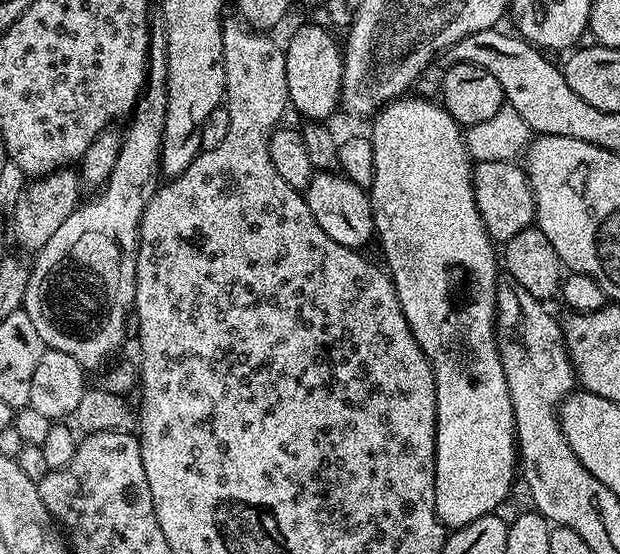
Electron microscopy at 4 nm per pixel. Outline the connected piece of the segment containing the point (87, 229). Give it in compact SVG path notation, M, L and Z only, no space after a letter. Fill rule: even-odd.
M155 18L151 20L151 37L149 38L149 54L147 55L147 85L143 87L143 93L139 96L138 102L135 103L135 111L130 117L129 123L123 132L123 145L120 147L120 156L117 158L113 172L109 174L100 195L96 200L80 203L78 208L73 210L73 214L69 214L69 218L65 218L62 224L53 234L53 238L49 238L49 242L45 242L45 246L40 252L34 253L33 263L30 265L31 276L28 278L28 286L25 287L25 294L22 309L29 314L29 319L34 323L34 328L41 336L41 342L48 349L64 351L71 354L87 370L99 368L119 347L123 344L123 336L128 335L127 318L132 311L135 302L135 279L137 278L137 250L139 249L139 223L145 214L145 206L153 198L156 188L161 184L161 165L159 162L159 154L163 151L163 131L165 130L165 110L167 109L167 35L165 34L165 26L162 19Z

